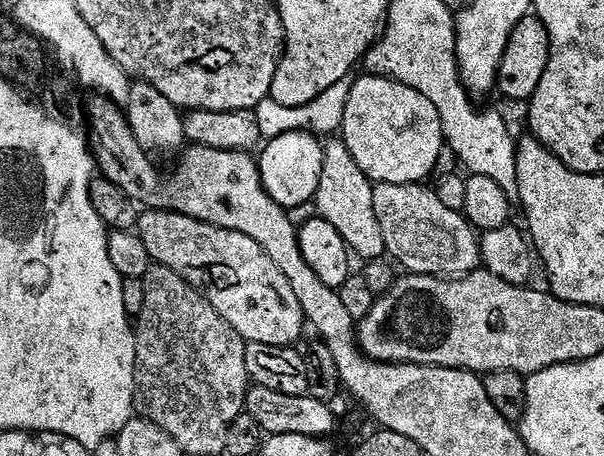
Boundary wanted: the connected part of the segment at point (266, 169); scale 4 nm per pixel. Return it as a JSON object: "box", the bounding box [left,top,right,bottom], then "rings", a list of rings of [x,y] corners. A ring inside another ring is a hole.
{"box":[258,132,324,211],"rings":[[[299,132],[283,134],[279,138],[268,140],[258,154],[261,183],[267,194],[280,207],[296,211],[302,205],[310,206],[315,200],[315,192],[321,183],[324,142],[313,133]]]}

